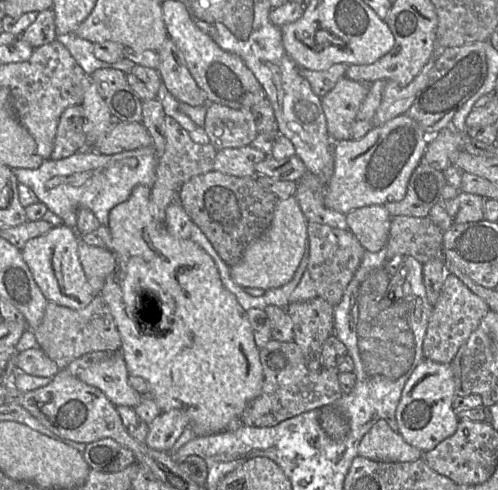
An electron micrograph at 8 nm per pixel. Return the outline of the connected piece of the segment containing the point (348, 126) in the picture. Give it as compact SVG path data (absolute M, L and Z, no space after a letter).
M344 76L321 98L327 131L333 142L351 139L352 127L368 85Z

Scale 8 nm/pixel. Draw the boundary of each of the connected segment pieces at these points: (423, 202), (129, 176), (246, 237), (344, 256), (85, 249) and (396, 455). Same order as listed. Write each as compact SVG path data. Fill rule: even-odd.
M422 158L409 179L405 197L399 202L383 206L391 217L428 217L432 207L442 202L441 194L445 184L443 173Z
M149 146L114 155L100 154L95 150L82 150L60 160L45 159L37 169L14 168L12 170L20 184L24 184L33 190L38 202L45 204L48 210L57 215L65 226L76 229L77 212L81 207L89 209L102 226L107 226L110 211L115 206L128 200L136 186L145 185L152 188L156 180L157 162L157 153L153 146ZM56 176L63 177L65 182L56 188L48 189L46 182Z
M212 170L187 181L180 188L177 201L184 207L193 223L205 234L220 258L232 267L240 261L245 249L267 231L279 199L259 185L256 177L241 178Z
M308 222L307 234L309 246L307 270L315 284L317 296L335 307L341 301L345 289L359 268L365 250L349 230Z
M79 239L79 258L86 278L96 294L116 269L116 257L107 247L91 246Z
M382 420L370 428L358 447L358 456L384 462L411 462L423 458L423 454Z

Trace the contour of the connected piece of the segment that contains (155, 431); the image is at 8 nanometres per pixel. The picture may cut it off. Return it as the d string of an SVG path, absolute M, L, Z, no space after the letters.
M162 411L150 425L145 443L154 450L169 453L187 426L188 417L184 412Z

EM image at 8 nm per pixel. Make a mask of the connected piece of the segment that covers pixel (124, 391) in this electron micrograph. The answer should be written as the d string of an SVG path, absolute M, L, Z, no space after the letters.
M120 351L80 371L76 377L101 390L116 407L135 408L143 397L128 383L129 373Z

